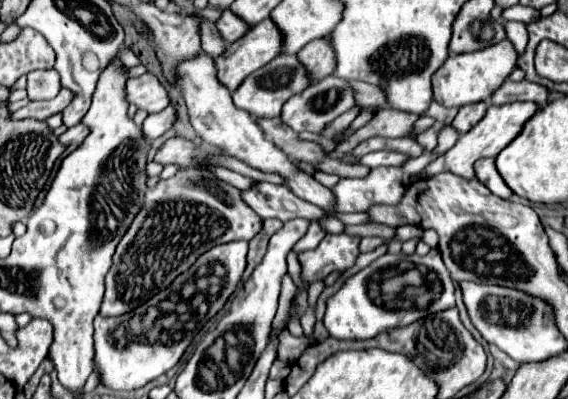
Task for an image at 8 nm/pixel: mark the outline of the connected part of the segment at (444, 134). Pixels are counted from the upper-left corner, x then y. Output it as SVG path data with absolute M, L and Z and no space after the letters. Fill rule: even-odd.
M445 126L445 128L441 128L441 132L439 132L439 136L437 136L437 148L433 150L433 152L439 152L439 154L443 154L443 152L447 152L449 148L453 148L453 144L457 142L457 138L459 138L459 132L455 132L455 128L453 126Z

